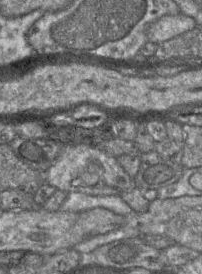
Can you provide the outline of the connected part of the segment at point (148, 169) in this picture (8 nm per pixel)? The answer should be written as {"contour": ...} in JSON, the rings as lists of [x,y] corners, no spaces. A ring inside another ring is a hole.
{"contour":[[[155,150],[140,155],[141,164],[134,178],[140,189],[155,189],[175,183],[181,177],[184,167],[162,158]]]}

